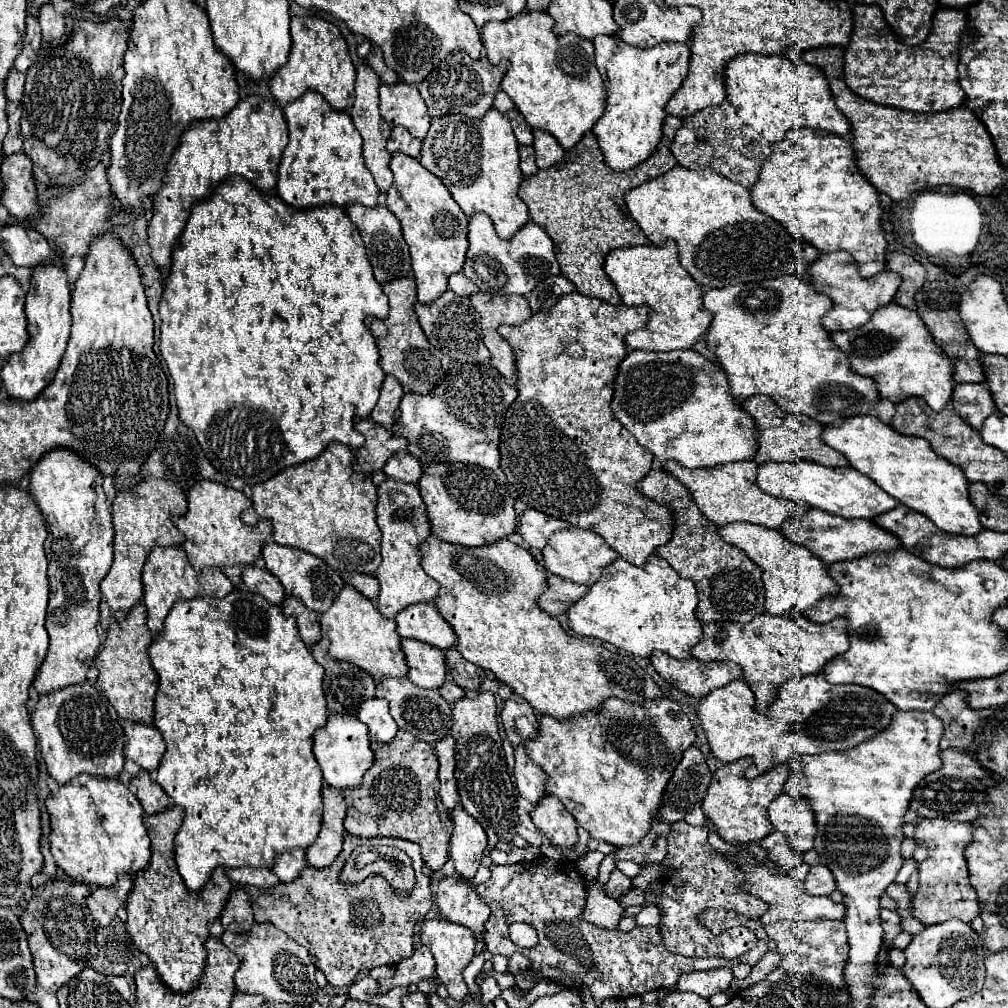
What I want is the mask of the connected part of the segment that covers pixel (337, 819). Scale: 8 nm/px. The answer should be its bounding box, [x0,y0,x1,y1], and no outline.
[307,786,347,868]

